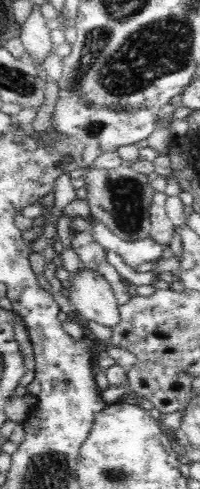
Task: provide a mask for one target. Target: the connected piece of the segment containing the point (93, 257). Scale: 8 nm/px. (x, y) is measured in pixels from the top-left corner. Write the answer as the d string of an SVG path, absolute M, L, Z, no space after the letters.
M84 227L80 228L78 232L72 231L71 247L75 249L84 267L100 272L100 275L108 280L119 305L125 304L132 297L128 293L128 286L122 283L122 277L118 274L116 268L108 262L107 249L100 246L94 236L84 230Z

